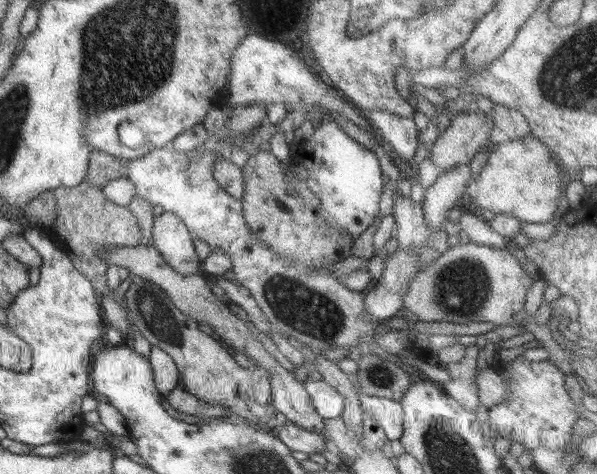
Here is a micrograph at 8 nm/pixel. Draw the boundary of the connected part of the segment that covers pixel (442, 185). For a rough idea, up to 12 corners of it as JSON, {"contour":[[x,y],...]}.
{"contour":[[468,165],[439,175],[422,208],[430,230],[441,230],[473,181]]}

